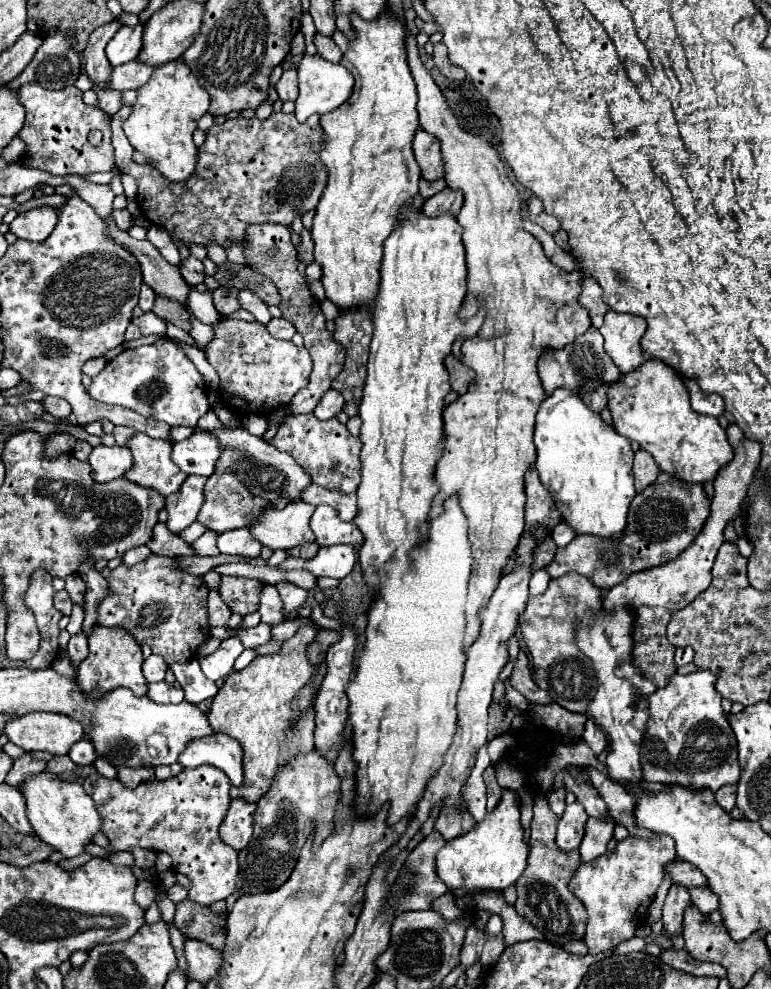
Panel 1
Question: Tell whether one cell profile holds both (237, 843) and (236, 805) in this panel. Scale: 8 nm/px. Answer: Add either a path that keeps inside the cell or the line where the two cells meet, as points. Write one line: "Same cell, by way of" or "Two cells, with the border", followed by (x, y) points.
Same cell, by way of (230, 839)

